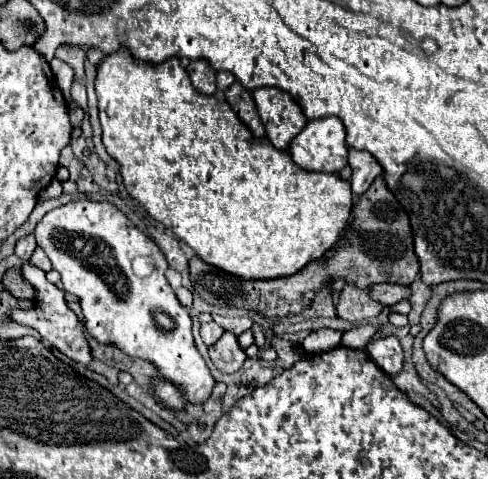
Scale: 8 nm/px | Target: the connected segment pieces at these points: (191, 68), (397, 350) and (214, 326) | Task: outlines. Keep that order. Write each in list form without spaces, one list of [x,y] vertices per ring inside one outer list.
[[[194,59],[190,61],[190,65],[186,67],[192,85],[204,93],[204,95],[212,95],[216,93],[216,71],[212,69],[212,65],[206,59]]]
[[[392,335],[369,343],[366,352],[384,373],[388,375],[400,373],[404,363],[404,353],[402,353],[398,337]]]
[[[214,321],[202,323],[202,327],[200,327],[200,337],[202,337],[202,341],[204,341],[206,345],[216,343],[216,339],[218,339],[222,333],[224,333],[224,329],[222,329],[218,323],[214,323]]]

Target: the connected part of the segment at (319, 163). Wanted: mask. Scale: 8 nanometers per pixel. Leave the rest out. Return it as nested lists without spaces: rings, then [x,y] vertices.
[[[338,117],[308,121],[292,139],[288,153],[292,161],[306,171],[338,173],[348,163],[348,145],[344,137],[346,131]]]

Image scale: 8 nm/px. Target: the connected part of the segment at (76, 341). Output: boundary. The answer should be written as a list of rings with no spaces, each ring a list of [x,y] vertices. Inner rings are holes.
[[[28,235],[24,239],[18,241],[16,245],[16,255],[22,259],[22,275],[24,279],[34,287],[36,291],[36,297],[34,297],[34,305],[30,309],[12,309],[8,313],[8,317],[14,323],[20,323],[20,325],[28,325],[28,327],[34,327],[42,339],[48,339],[48,343],[56,349],[60,349],[66,357],[82,363],[82,365],[88,365],[92,361],[92,349],[88,345],[88,339],[86,339],[86,329],[84,329],[84,323],[74,315],[74,311],[66,305],[66,299],[64,299],[64,293],[60,293],[60,289],[56,285],[52,285],[48,279],[46,279],[46,273],[38,267],[34,267],[30,263],[30,257],[36,249],[36,241],[34,241],[34,235]]]

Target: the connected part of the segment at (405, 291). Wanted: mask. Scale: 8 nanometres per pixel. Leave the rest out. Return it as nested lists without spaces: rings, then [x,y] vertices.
[[[380,283],[376,287],[370,287],[370,297],[382,305],[394,305],[400,299],[410,297],[410,287],[406,285],[390,285],[390,283]]]

